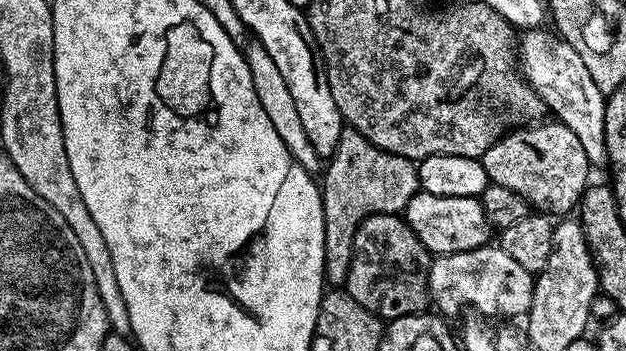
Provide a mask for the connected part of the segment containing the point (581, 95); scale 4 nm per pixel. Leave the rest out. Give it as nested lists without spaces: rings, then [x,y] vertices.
[[[539,27],[521,33],[518,41],[520,74],[530,83],[530,88],[536,90],[547,109],[558,115],[555,116],[557,123],[568,126],[568,130],[580,138],[580,146],[584,146],[591,165],[605,165],[610,158],[604,134],[606,96],[596,88],[583,59],[572,46],[553,31],[546,31],[545,27]]]

